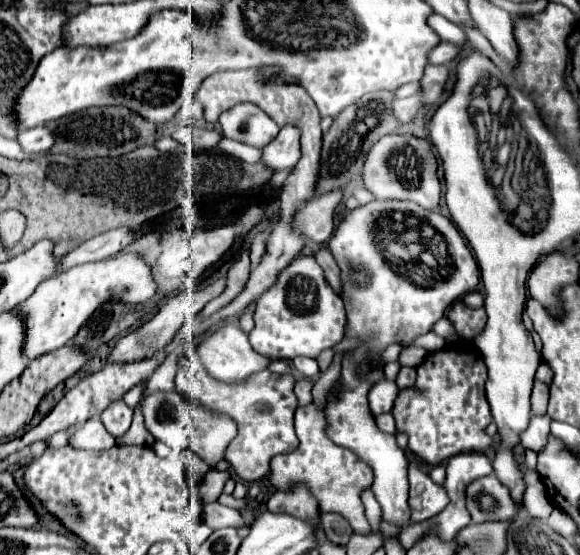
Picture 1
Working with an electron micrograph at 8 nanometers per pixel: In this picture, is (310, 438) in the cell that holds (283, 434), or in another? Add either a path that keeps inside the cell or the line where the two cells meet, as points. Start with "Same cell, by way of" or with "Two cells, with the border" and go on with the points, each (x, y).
Two cells, with the border (268, 477), (270, 461), (276, 455), (294, 452), (298, 448), (300, 440), (297, 438), (294, 429), (294, 415), (299, 407)

